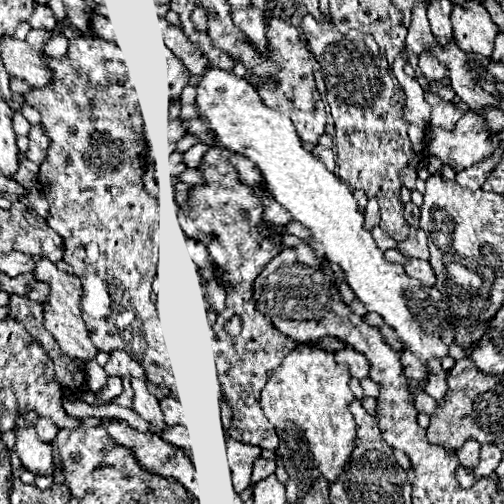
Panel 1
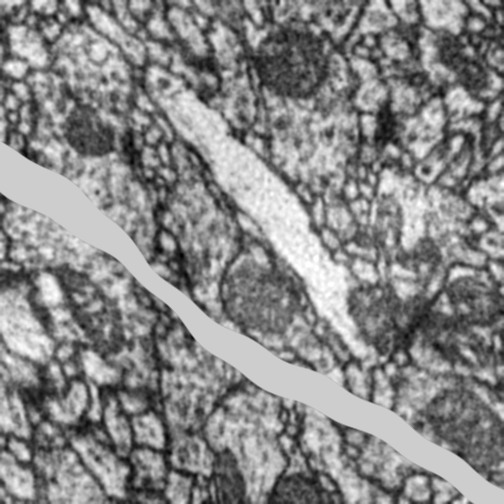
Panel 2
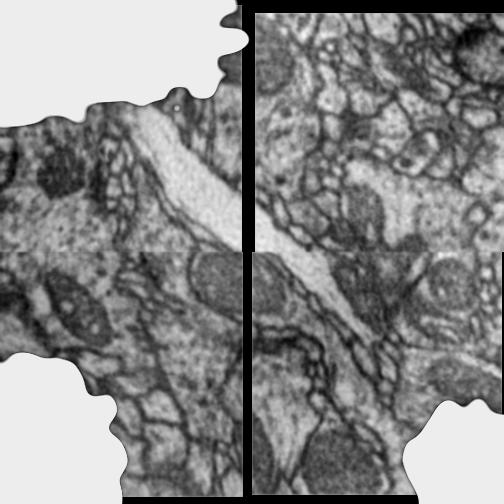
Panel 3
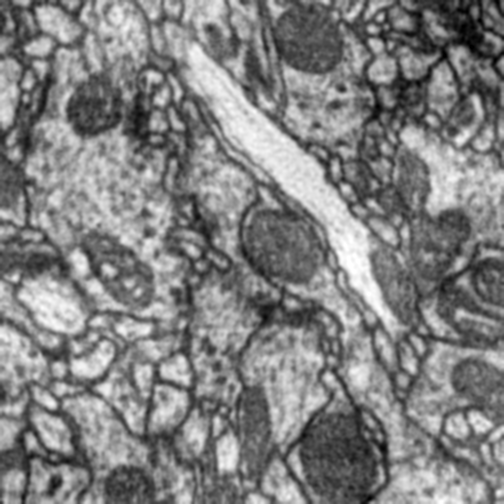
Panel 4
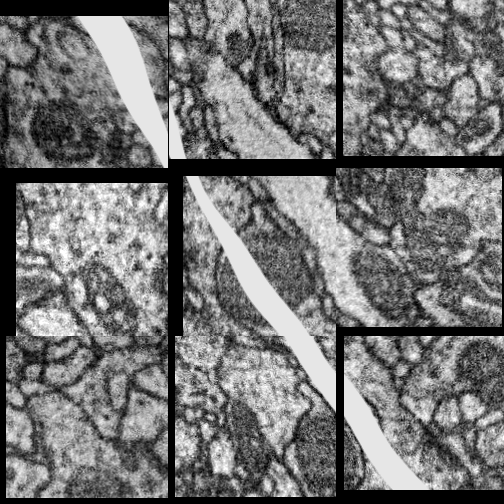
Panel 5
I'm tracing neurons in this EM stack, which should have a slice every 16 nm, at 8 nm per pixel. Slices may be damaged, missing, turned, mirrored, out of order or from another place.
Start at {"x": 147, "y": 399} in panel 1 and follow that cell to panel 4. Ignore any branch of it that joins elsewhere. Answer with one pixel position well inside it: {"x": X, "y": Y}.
{"x": 144, "y": 375}

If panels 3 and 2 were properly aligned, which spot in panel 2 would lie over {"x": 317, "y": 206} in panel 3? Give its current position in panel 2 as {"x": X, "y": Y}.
{"x": 351, "y": 212}

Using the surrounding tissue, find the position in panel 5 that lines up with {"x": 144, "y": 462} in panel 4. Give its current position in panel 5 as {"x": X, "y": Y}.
{"x": 117, "y": 465}

